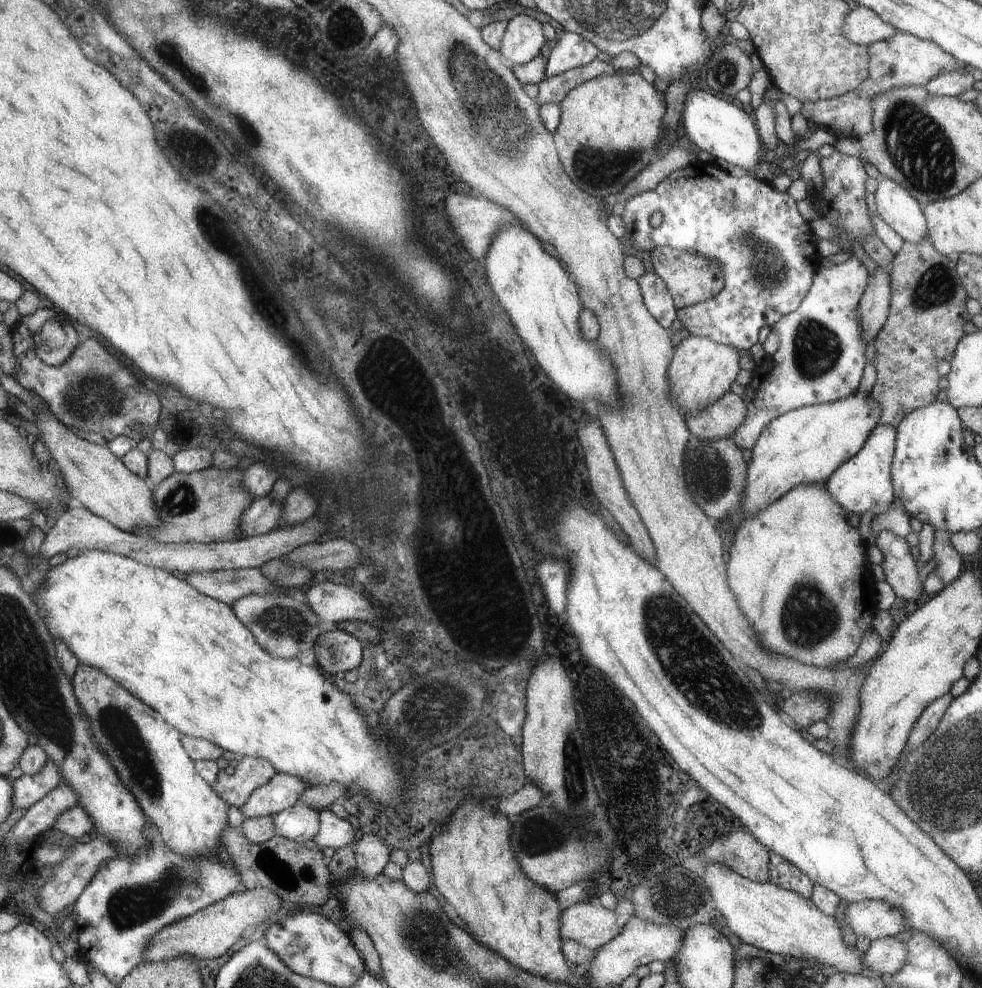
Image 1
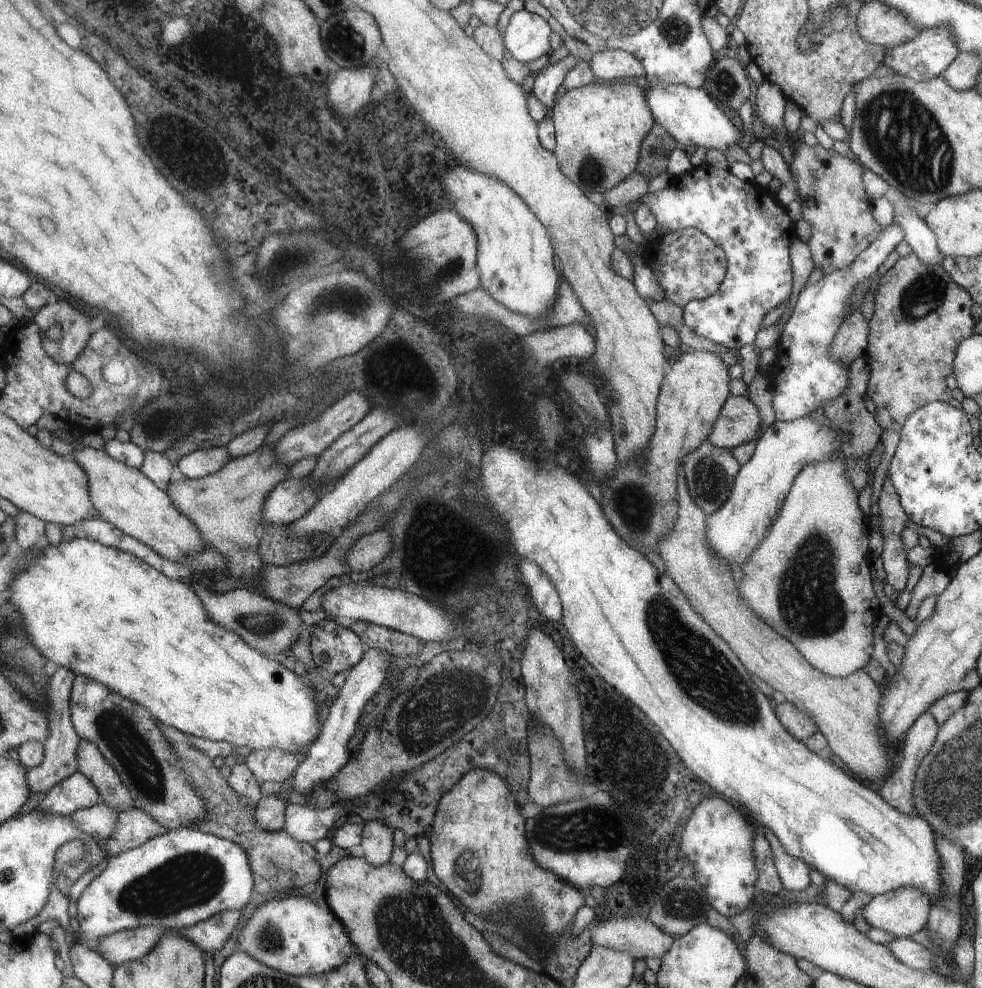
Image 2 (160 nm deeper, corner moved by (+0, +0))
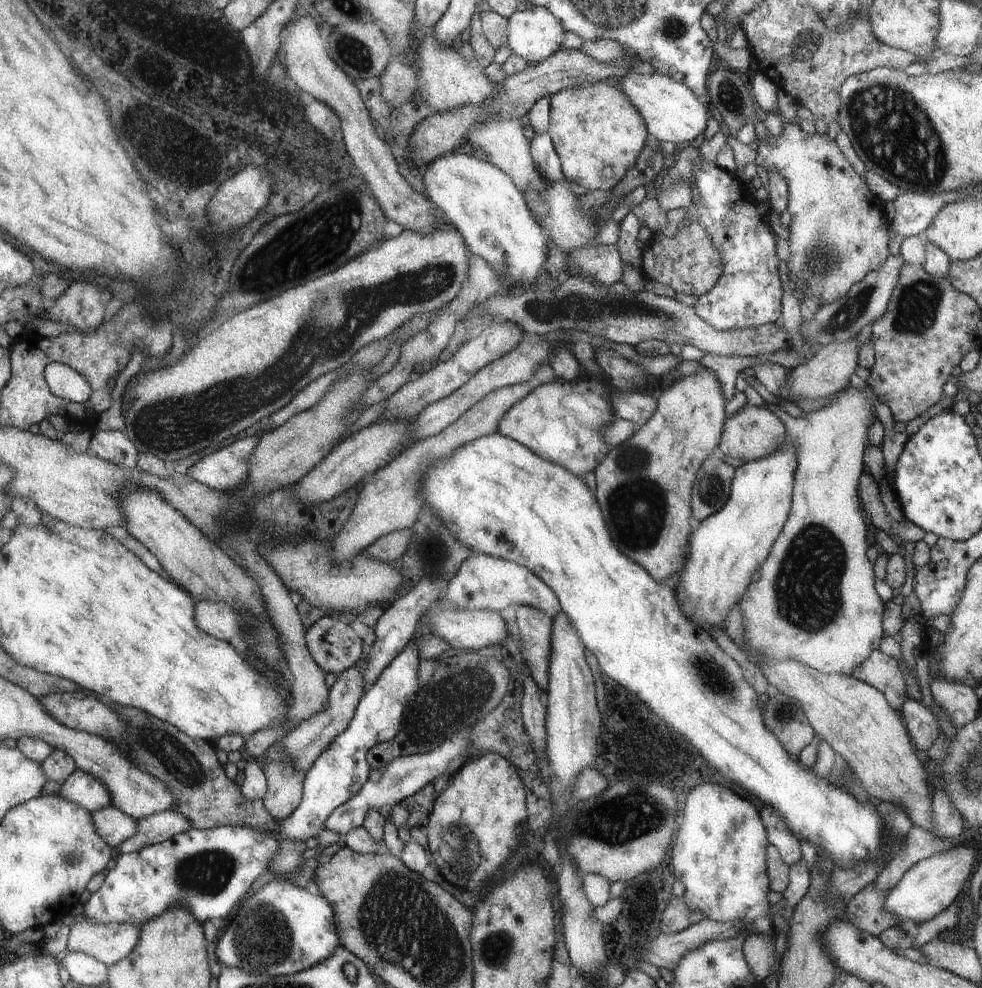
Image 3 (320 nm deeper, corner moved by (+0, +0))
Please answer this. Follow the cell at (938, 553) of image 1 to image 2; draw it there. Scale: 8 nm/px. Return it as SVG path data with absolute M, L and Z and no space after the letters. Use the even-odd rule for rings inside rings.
M929 563L922 568L922 573L910 592L910 601L904 608L907 618L914 620L921 601L928 596L938 596L949 584L949 575Z

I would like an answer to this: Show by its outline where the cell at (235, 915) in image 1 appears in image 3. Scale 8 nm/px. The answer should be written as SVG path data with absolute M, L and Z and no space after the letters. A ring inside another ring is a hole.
M84 917L79 918L70 928L66 952L85 952L109 967L123 961L137 948L143 932L140 924L99 924Z

